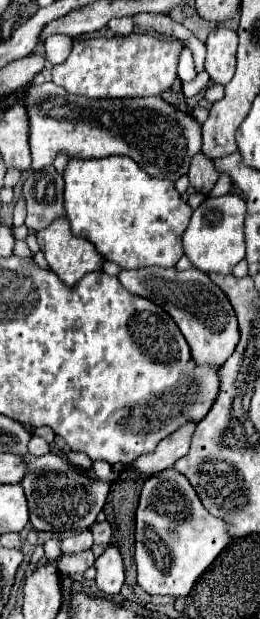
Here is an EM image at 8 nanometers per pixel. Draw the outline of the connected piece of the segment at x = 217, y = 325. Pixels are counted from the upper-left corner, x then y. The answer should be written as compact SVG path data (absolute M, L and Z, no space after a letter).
M135 268L135 270L121 270L119 282L137 296L149 298L159 304L179 326L185 340L191 346L193 360L197 364L223 364L235 350L239 342L239 324L235 310L225 296L225 292L211 282L211 278L197 270L179 272L177 268Z

